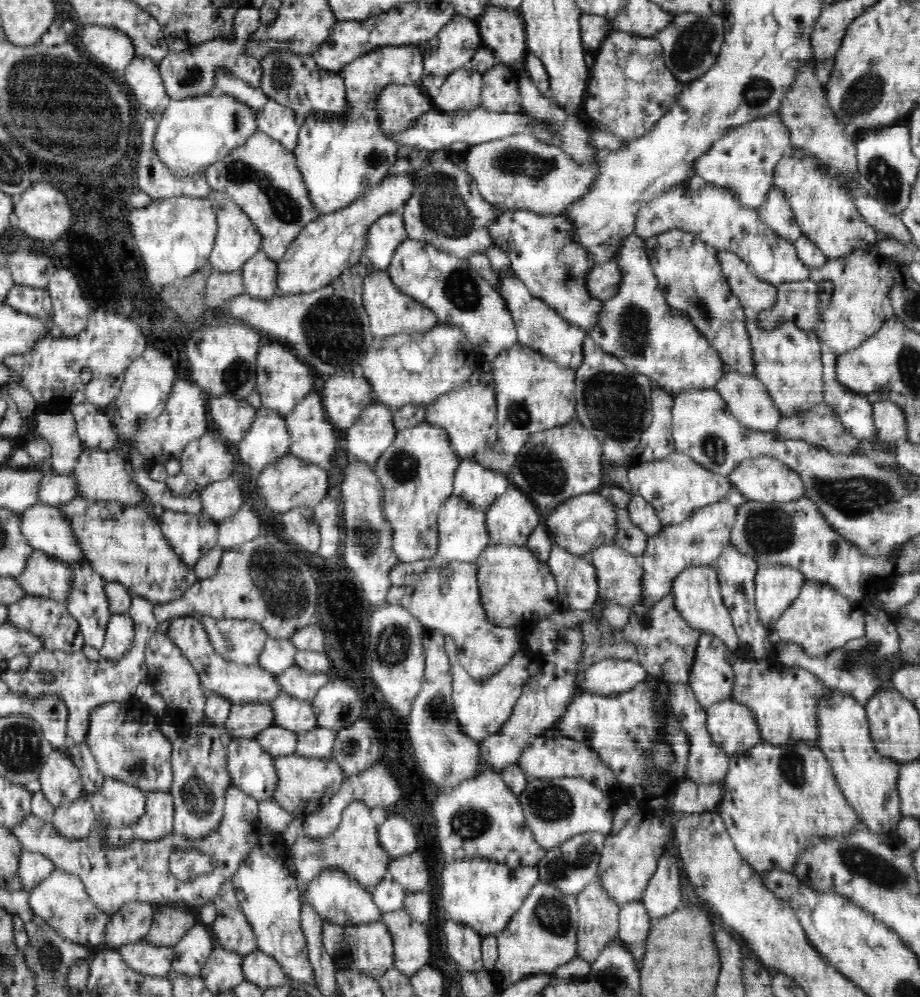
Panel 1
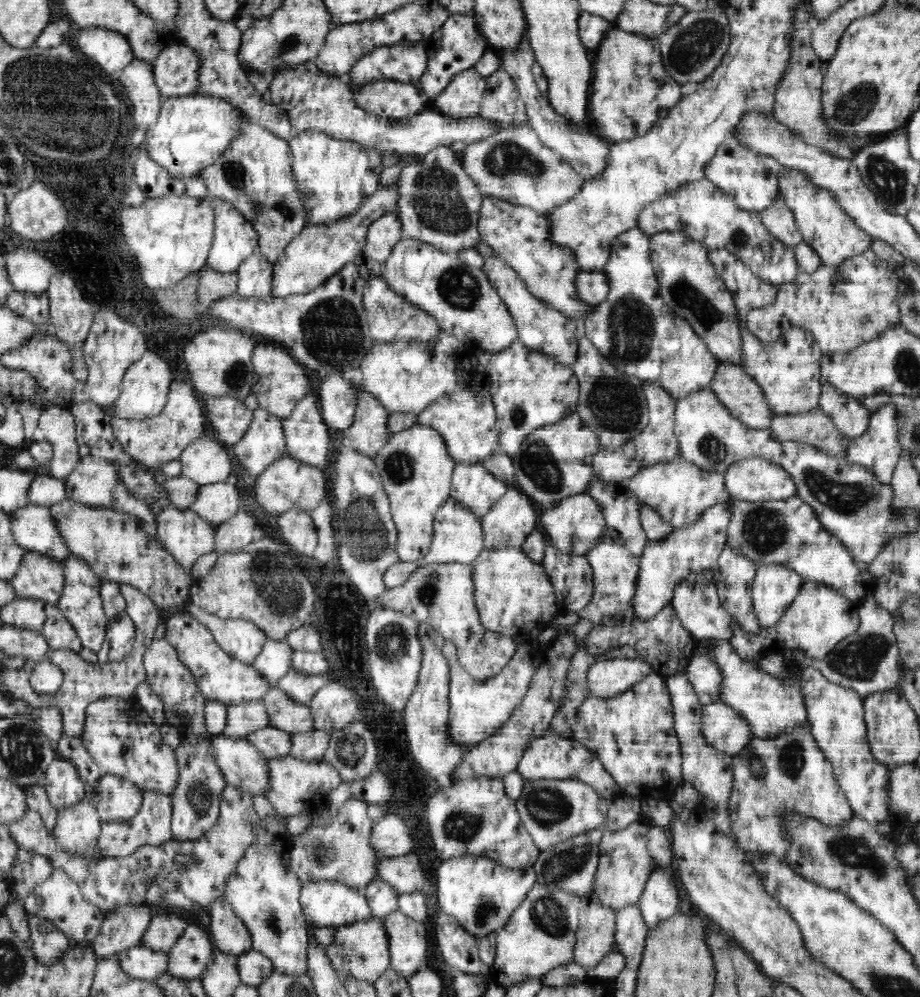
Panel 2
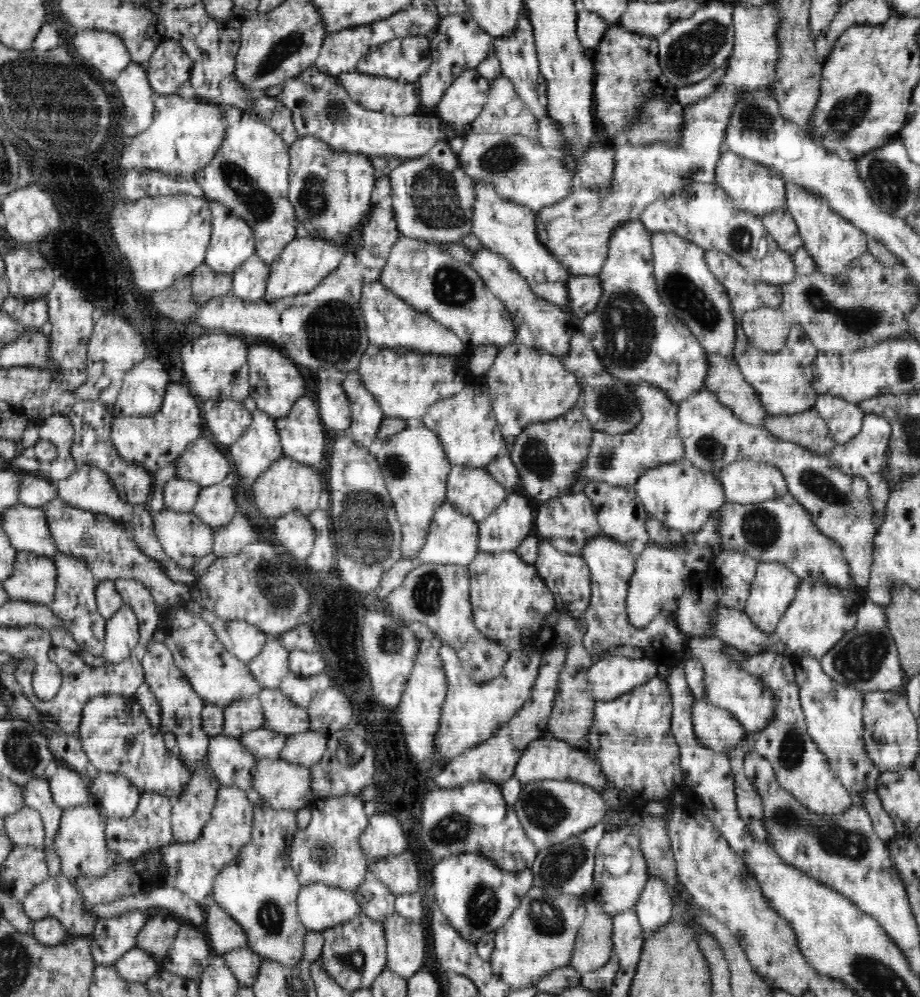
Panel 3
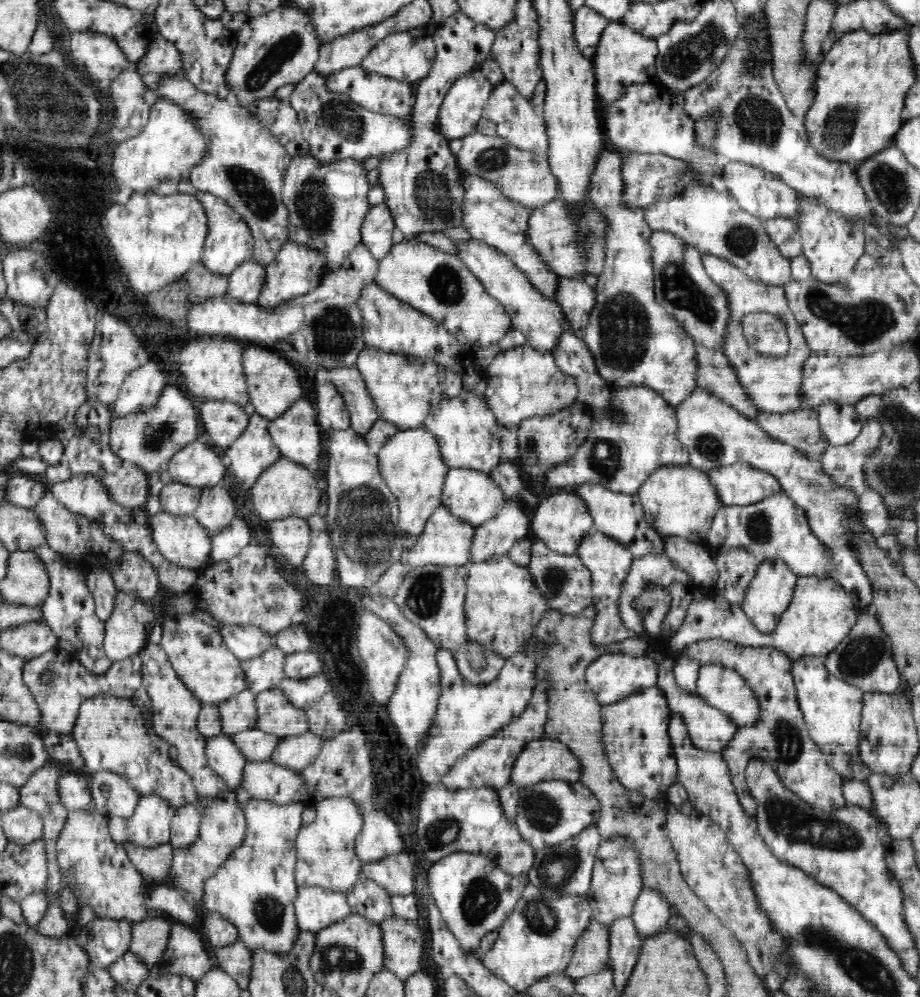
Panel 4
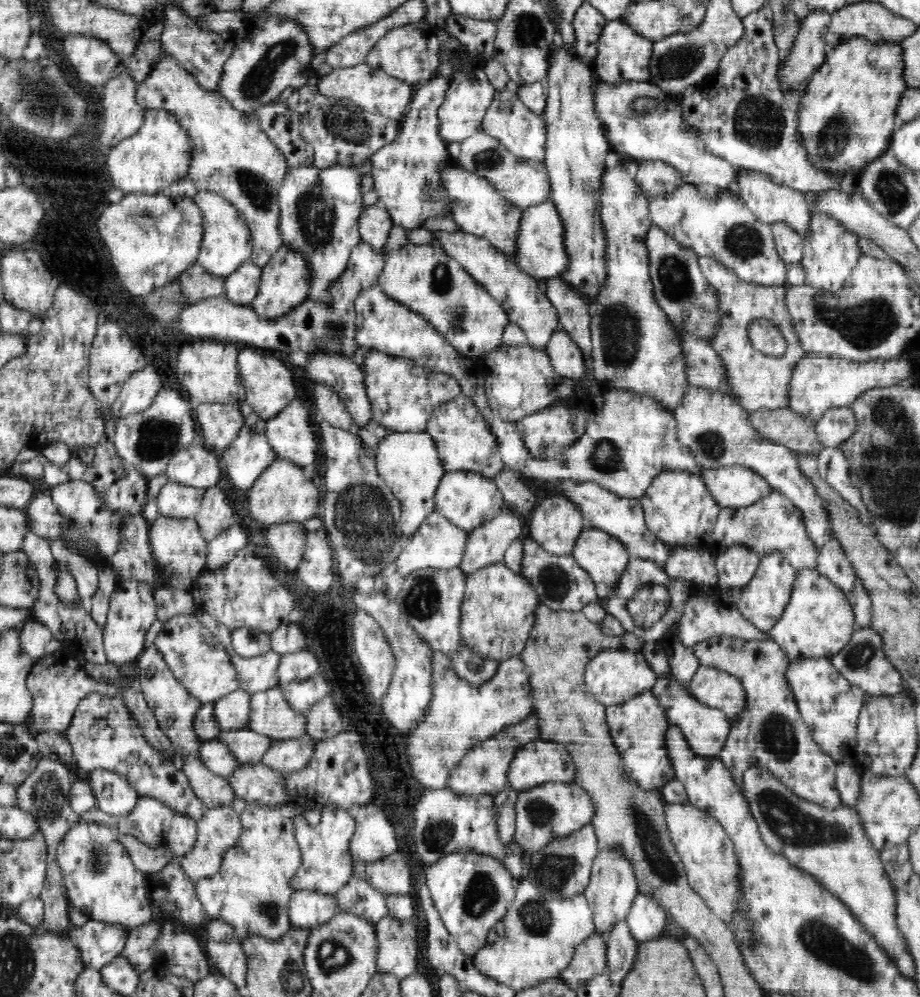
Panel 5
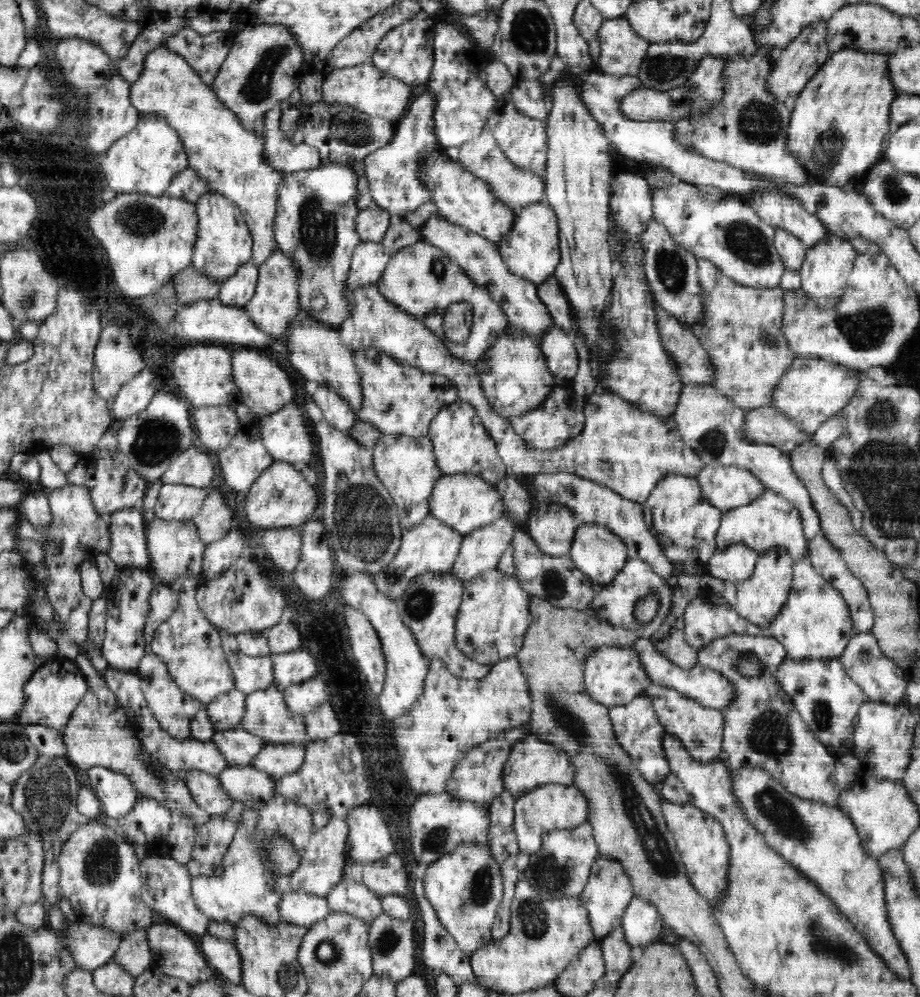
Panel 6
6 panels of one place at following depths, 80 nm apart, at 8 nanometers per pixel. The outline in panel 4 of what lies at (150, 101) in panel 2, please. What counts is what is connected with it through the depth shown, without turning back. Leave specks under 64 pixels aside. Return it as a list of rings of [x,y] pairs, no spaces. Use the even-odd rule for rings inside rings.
[[[126,68],[111,84],[114,120],[110,136],[124,141],[139,136],[150,119],[150,104],[145,100],[148,86],[134,68]]]

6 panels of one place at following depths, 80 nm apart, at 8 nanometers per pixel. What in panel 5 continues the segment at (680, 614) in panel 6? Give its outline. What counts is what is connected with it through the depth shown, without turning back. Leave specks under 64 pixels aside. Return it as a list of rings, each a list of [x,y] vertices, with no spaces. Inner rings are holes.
[[[678,627],[670,630],[670,636],[666,639],[658,641],[662,644],[665,649],[670,647],[670,656],[668,661],[670,663],[671,672],[673,677],[681,684],[684,689],[687,688],[687,684],[690,682],[694,673],[699,667],[699,660],[692,653],[691,648],[686,646],[679,646],[677,640],[675,640],[675,634],[677,633]]]

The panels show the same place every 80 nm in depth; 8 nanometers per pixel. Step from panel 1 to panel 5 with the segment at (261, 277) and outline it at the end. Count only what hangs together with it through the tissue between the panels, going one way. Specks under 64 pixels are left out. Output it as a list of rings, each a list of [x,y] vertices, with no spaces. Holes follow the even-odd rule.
[[[252,260],[225,277],[224,295],[234,304],[250,305],[259,289],[262,267]]]

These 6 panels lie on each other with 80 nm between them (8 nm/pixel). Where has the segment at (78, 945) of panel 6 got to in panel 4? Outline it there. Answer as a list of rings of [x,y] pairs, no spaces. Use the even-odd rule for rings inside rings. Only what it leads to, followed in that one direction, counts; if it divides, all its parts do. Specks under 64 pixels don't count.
[[[96,916],[81,926],[75,939],[86,949],[91,967],[108,970],[115,960],[129,951],[134,925],[126,919],[100,919]]]

